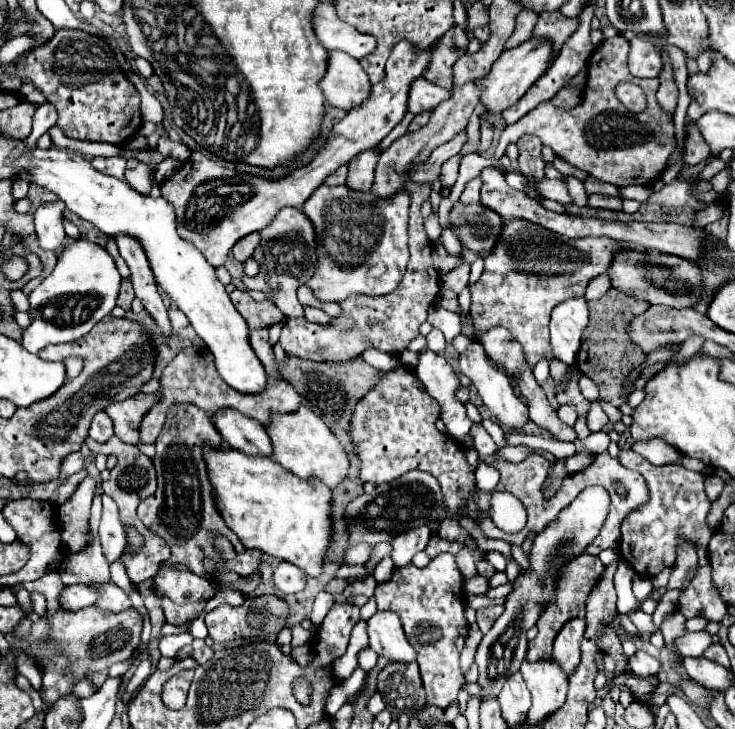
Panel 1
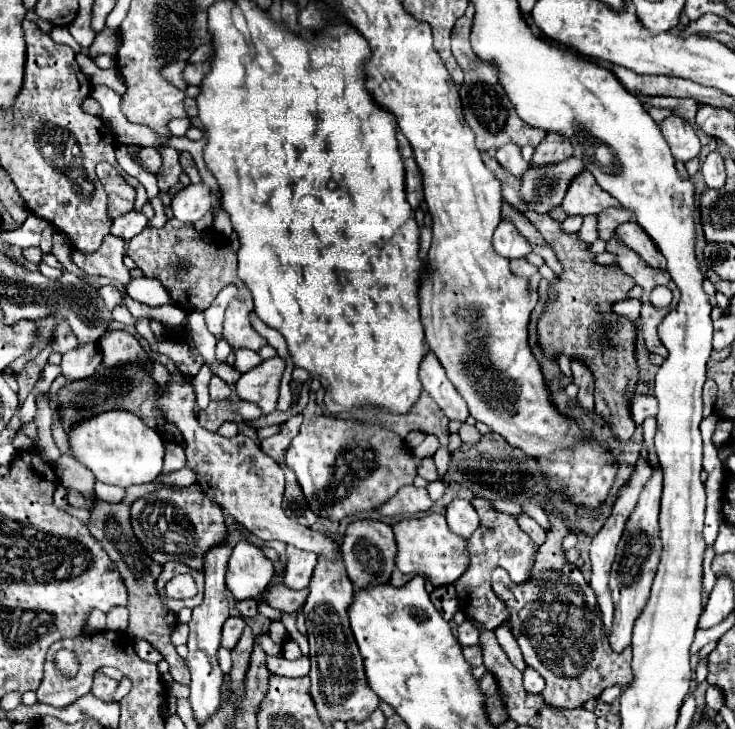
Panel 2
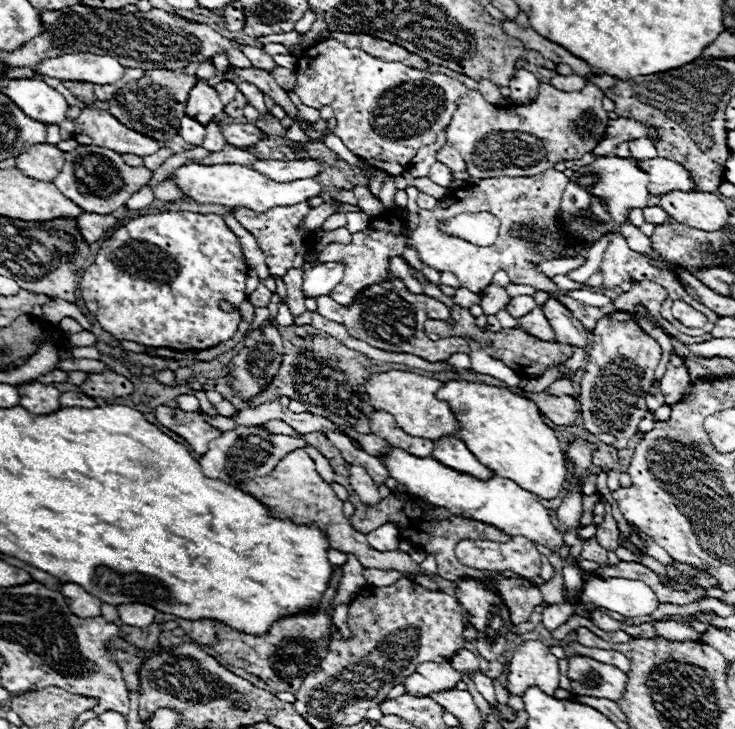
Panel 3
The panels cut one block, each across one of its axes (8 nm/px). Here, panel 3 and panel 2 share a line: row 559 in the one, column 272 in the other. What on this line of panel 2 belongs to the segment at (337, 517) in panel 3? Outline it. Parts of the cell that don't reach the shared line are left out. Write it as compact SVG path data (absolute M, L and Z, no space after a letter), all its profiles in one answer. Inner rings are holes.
M280 356L268 358L256 368L244 372L240 380L236 382L236 394L242 400L254 402L262 408L264 414L276 410L276 400L278 400L278 386L282 372L286 370L286 362Z

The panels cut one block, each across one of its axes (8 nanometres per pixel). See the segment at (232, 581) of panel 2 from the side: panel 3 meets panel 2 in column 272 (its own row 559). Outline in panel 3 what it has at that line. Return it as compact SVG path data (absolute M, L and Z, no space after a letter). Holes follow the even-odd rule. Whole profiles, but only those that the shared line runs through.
M394 448L390 454L380 456L386 462L388 474L404 484L410 494L416 494L418 498L426 498L428 502L448 508L452 514L462 514L466 518L478 518L482 522L490 522L492 526L506 530L510 536L526 536L532 542L546 544L550 550L560 550L560 556L568 562L574 564L574 558L568 556L568 546L562 544L562 534L552 526L548 518L548 510L538 502L538 496L530 494L528 490L522 490L516 482L510 482L508 478L492 478L490 482L478 482L478 478L470 478L466 474L458 474L456 470L450 470L442 466L434 458L416 458L406 454L400 448Z

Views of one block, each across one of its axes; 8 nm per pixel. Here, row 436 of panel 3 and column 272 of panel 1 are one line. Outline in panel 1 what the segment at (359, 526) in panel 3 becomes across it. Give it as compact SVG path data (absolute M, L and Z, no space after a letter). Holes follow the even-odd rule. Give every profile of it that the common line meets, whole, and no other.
M234 290L232 292L232 304L244 316L250 330L270 328L274 324L284 322L284 316L280 314L280 310L276 310L276 306L274 306L274 302L270 298L266 298L264 302L256 302L248 292Z

